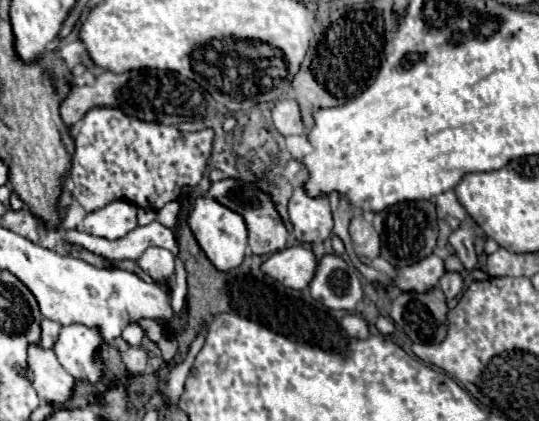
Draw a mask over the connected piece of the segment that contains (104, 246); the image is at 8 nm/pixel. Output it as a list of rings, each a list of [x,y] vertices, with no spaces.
[[[152,222],[148,226],[138,226],[132,232],[128,232],[124,238],[114,240],[114,242],[110,242],[106,238],[96,238],[92,234],[84,234],[78,230],[62,230],[62,236],[66,242],[78,244],[90,252],[96,252],[96,254],[108,258],[108,260],[126,260],[126,258],[138,260],[146,248],[162,246],[162,248],[170,250],[178,260],[176,278],[186,278],[186,270],[178,256],[176,234],[172,228],[166,228],[160,222]]]

